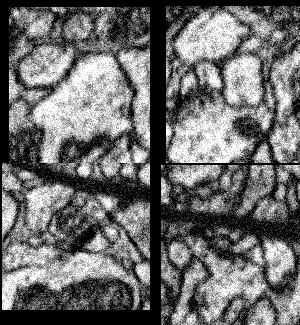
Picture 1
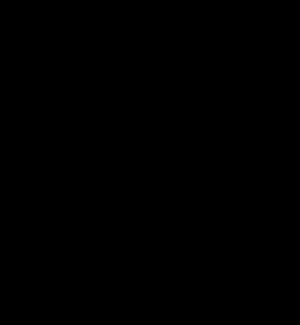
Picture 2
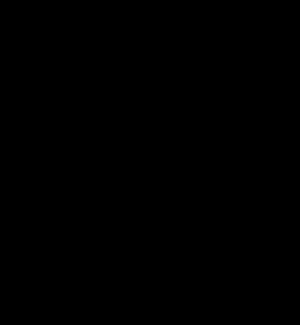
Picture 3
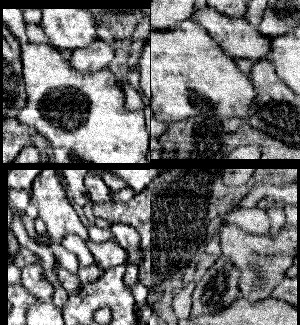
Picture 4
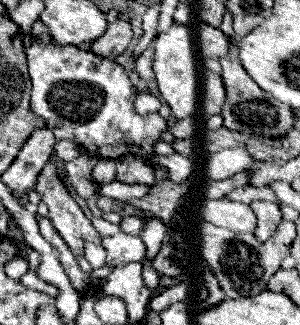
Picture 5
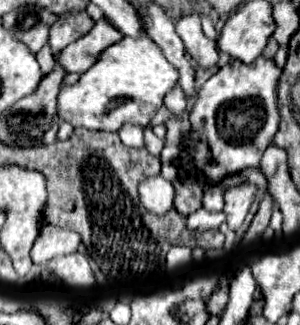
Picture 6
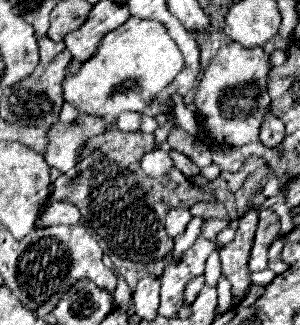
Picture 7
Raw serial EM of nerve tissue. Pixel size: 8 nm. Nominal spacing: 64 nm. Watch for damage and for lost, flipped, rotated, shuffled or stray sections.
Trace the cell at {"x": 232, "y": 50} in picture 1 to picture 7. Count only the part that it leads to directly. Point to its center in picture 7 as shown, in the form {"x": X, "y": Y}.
{"x": 254, "y": 21}

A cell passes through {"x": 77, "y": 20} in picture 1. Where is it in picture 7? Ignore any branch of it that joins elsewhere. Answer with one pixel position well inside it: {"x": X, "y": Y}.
{"x": 71, "y": 13}

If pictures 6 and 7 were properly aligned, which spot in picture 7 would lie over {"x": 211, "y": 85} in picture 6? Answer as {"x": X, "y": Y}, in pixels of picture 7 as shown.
{"x": 210, "y": 66}

